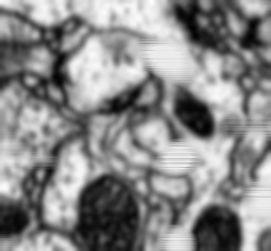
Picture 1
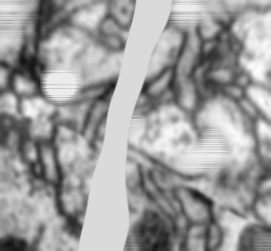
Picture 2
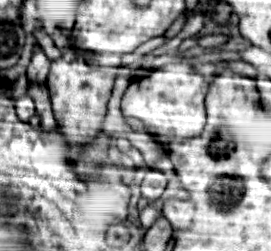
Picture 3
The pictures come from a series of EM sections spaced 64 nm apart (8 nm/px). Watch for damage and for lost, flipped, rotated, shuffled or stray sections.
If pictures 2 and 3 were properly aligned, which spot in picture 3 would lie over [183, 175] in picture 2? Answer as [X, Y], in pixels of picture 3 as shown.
[181, 138]

